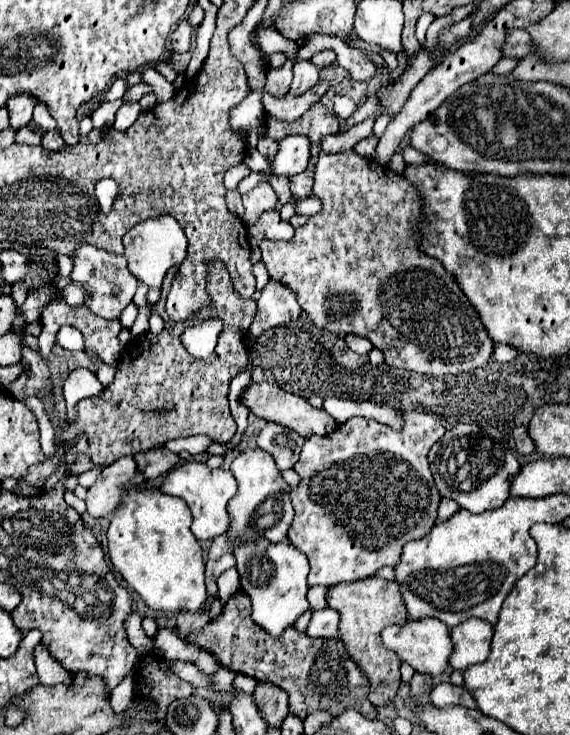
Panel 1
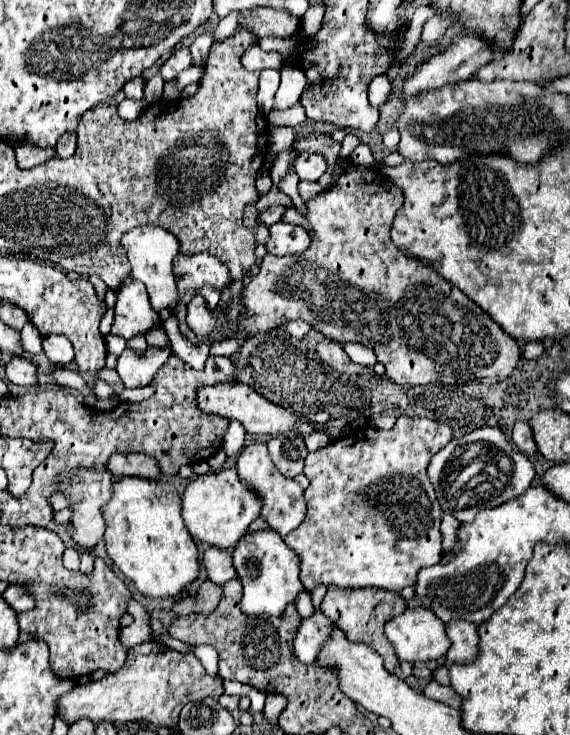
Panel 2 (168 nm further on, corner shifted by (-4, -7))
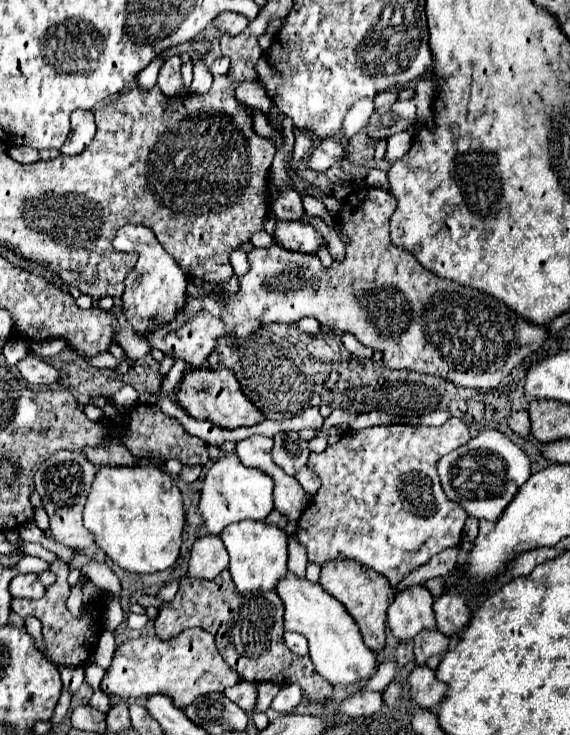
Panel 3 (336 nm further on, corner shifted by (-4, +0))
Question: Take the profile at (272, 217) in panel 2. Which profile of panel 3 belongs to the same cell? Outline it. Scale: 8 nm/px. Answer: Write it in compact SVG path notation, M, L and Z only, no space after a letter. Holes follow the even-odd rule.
M286 188L280 192L272 206L278 220L298 220L304 214L300 194L294 188Z

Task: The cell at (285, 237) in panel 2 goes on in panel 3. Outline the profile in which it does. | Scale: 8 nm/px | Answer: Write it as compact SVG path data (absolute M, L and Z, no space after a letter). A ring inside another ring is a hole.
M282 220L276 222L274 240L282 248L298 252L316 252L316 248L324 242L324 238L310 224L282 222Z

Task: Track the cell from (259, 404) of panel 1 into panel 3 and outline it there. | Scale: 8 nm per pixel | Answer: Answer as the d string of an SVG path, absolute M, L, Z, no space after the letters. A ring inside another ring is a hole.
M192 368L184 374L180 382L180 390L176 394L178 404L198 420L212 420L216 426L222 428L238 428L238 426L254 426L260 424L266 416L244 398L244 392L238 388L236 376L226 370L210 370L210 368Z

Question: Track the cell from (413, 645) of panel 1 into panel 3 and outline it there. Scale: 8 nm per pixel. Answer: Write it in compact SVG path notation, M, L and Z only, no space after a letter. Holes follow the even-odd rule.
M420 584L410 586L410 588L398 592L396 600L388 608L388 626L390 626L392 634L394 634L394 638L400 640L400 642L410 642L422 630L436 630L432 604L434 604L432 594L424 586L420 586Z

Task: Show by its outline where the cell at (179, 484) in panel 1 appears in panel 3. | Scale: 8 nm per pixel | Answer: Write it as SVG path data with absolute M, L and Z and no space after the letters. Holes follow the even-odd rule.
M236 454L220 456L206 472L206 478L202 482L200 502L198 502L198 514L202 518L202 524L212 536L218 536L228 524L240 520L264 520L274 508L272 488L274 482L270 476L266 476L256 468L246 468Z

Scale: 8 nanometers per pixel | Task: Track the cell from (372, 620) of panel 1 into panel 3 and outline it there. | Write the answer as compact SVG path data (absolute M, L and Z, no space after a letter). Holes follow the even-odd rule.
M330 560L322 566L320 586L330 596L334 596L338 602L342 602L346 606L350 616L360 626L364 644L370 650L380 652L386 646L386 610L396 596L396 590L388 584L388 580L384 576L380 576L378 572L372 572L370 568L364 568L364 564L348 562L348 560Z

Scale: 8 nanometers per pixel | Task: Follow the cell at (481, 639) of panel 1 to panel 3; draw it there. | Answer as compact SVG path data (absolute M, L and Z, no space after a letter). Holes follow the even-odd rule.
M442 594L434 602L438 630L446 636L460 636L464 626L470 622L470 608L462 596Z

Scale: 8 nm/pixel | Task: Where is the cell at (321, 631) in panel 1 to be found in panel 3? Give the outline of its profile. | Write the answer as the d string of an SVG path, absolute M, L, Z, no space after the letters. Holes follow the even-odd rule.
M286 632L286 634L284 634L284 642L286 642L286 646L288 646L294 654L298 654L298 656L308 656L308 642L304 640L304 636L300 636L300 634L296 634L296 632Z

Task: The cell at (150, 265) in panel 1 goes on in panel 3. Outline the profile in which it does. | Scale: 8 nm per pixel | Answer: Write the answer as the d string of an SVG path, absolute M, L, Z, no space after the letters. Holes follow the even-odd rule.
M124 224L116 232L114 248L138 254L138 262L126 278L126 290L122 296L124 314L128 318L128 322L132 324L134 332L142 336L142 334L154 330L158 324L172 320L176 316L176 312L184 308L188 278L180 270L180 266L174 262L174 258L164 250L164 246L156 240L156 234L148 226Z

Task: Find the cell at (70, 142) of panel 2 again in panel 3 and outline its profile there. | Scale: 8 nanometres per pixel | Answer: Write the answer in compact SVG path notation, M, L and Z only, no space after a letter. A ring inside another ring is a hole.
M74 110L70 120L72 120L72 128L60 152L66 156L76 156L82 150L86 150L86 146L92 142L96 126L94 126L94 116L90 110Z

